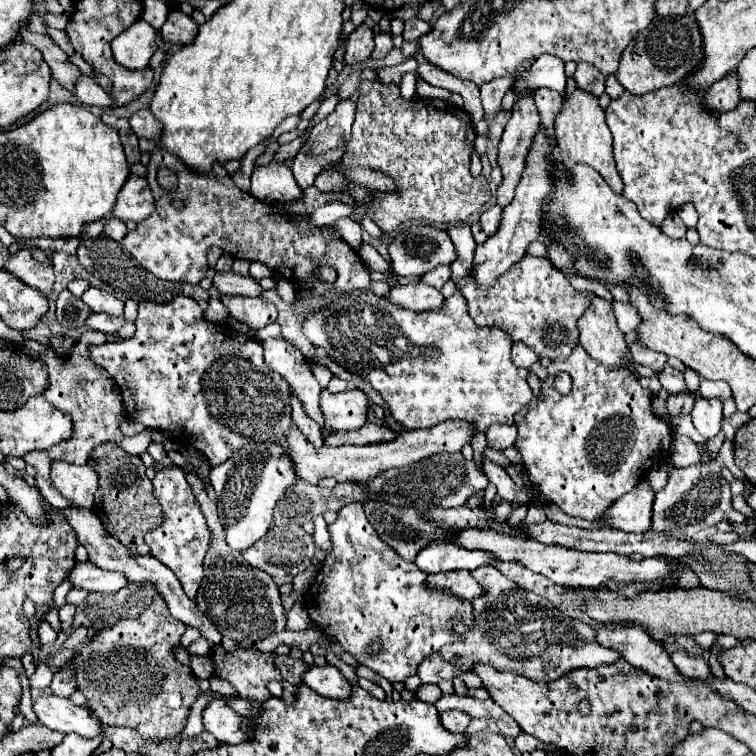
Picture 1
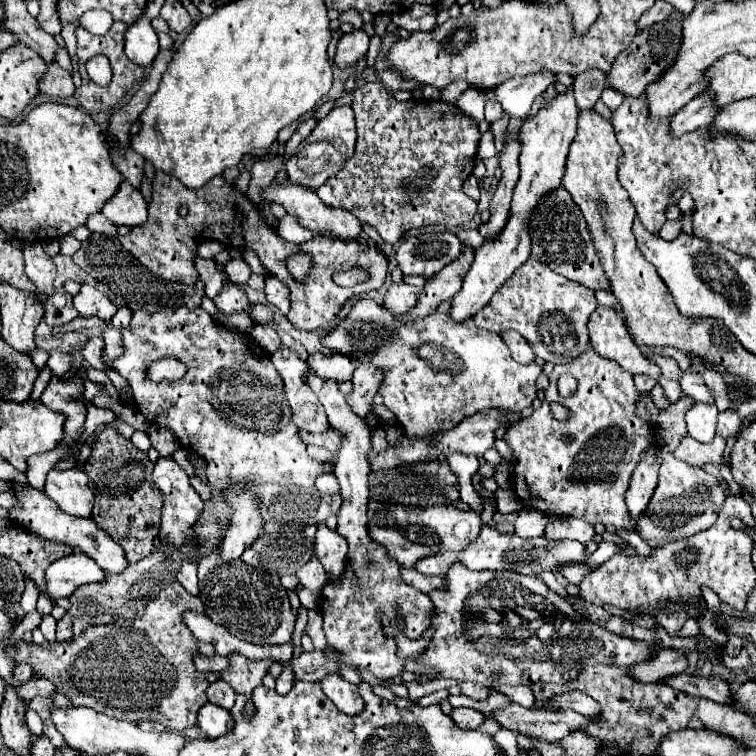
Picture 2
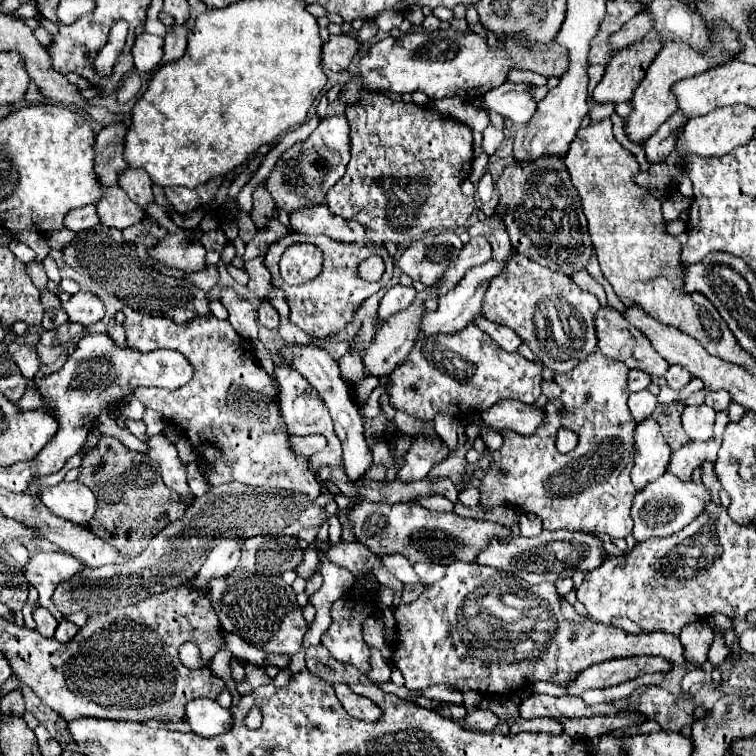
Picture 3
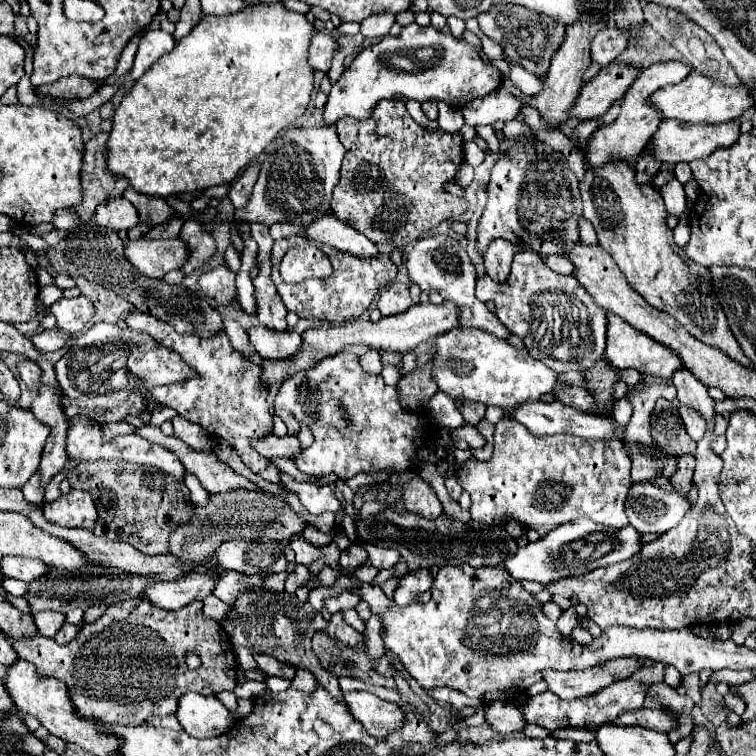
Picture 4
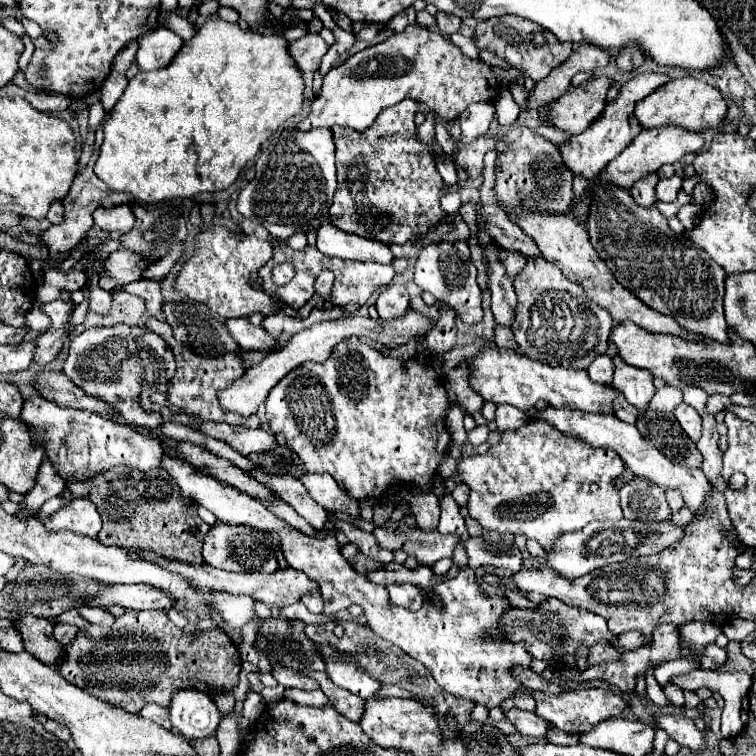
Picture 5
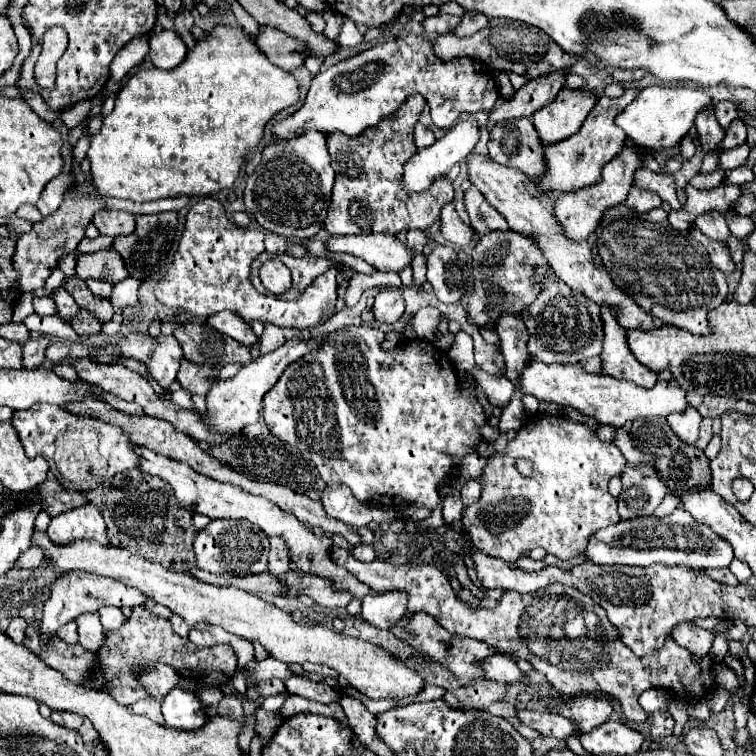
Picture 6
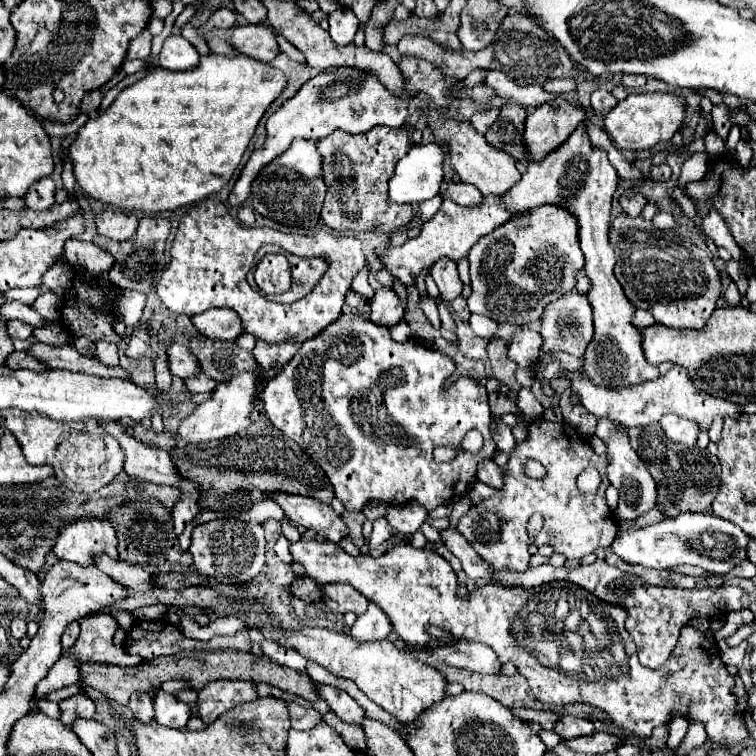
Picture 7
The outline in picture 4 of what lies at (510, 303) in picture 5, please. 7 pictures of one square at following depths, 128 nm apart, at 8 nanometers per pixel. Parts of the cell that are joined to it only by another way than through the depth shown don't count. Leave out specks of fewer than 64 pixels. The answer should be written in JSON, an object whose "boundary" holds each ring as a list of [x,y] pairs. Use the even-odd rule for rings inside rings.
{"boundary":[[[504,238],[492,240],[484,252],[486,274],[494,282],[504,284],[510,276],[510,264],[512,264],[514,254],[516,254],[516,246],[510,240],[504,240]]]}

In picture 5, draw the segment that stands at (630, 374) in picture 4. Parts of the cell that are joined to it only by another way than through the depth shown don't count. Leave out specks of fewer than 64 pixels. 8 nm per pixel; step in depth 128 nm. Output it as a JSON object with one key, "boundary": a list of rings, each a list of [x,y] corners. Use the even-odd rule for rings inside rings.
{"boundary":[[[608,354],[598,356],[598,358],[590,364],[590,368],[588,368],[588,374],[590,374],[596,382],[600,382],[601,384],[612,384],[613,373],[614,365]]]}

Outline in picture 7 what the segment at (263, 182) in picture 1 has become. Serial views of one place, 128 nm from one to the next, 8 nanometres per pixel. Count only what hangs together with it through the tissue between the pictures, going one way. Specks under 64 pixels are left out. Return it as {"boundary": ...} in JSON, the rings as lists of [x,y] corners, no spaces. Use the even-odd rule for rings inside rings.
{"boundary":[[[580,124],[572,136],[548,154],[542,162],[530,162],[528,170],[506,194],[502,196],[484,196],[482,202],[474,208],[466,208],[456,204],[450,198],[444,198],[440,210],[432,220],[422,224],[418,238],[406,240],[400,248],[382,248],[376,250],[386,270],[390,270],[404,286],[414,286],[418,274],[424,268],[432,268],[442,256],[458,262],[468,256],[472,244],[476,244],[482,236],[490,234],[500,224],[508,222],[510,216],[522,214],[528,208],[536,208],[542,204],[552,204],[558,208],[566,208],[578,222],[578,238],[580,250],[586,258],[586,276],[590,278],[588,300],[594,310],[594,338],[584,354],[584,372],[592,380],[592,384],[600,384],[606,388],[624,388],[642,384],[644,380],[652,380],[658,376],[658,366],[648,364],[642,350],[642,330],[634,326],[632,318],[636,308],[632,308],[630,300],[624,296],[620,282],[614,276],[616,254],[608,244],[610,230],[610,204],[612,196],[618,188],[616,168],[608,162],[606,152],[596,148],[584,132]]]}

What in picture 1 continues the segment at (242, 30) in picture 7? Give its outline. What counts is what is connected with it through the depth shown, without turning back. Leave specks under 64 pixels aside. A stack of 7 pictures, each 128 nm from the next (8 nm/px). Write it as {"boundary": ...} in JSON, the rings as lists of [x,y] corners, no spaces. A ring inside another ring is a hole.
{"boundary":[[[362,24],[346,40],[344,64],[354,66],[358,62],[364,62],[372,54],[372,50],[374,50],[374,32]]]}

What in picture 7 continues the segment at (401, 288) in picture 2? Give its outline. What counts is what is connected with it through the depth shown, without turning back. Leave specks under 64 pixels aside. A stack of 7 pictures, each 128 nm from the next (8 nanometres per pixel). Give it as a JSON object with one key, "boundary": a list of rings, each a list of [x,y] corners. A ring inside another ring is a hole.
{"boundary":[[[392,288],[376,290],[374,298],[370,300],[370,308],[372,308],[370,320],[380,326],[386,326],[386,328],[396,326],[404,316],[402,300],[398,298],[398,294]]]}

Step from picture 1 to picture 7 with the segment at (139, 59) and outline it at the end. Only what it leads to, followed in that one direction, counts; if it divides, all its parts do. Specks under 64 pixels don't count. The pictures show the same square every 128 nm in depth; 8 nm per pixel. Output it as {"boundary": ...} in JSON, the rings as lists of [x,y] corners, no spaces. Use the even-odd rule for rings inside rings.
{"boundary":[[[168,36],[158,58],[166,70],[190,70],[200,64],[200,52],[182,36]]]}

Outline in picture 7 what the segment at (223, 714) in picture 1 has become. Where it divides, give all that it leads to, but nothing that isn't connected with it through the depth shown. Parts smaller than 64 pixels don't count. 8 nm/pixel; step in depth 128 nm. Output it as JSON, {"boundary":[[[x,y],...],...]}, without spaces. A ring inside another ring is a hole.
{"boundary":[[[162,690],[154,696],[154,720],[168,728],[184,728],[190,718],[190,706],[176,700],[174,694],[166,694]]]}

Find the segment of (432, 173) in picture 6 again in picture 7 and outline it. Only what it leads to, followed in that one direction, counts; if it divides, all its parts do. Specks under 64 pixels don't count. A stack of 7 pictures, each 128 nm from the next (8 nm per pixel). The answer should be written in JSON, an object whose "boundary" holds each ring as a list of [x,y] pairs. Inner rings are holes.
{"boundary":[[[438,144],[412,146],[388,182],[390,204],[418,204],[440,192],[444,152]]]}

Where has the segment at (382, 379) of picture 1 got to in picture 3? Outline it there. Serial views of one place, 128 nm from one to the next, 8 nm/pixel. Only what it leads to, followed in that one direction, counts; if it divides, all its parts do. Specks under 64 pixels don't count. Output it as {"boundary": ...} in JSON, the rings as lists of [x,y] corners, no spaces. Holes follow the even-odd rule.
{"boundary":[[[468,324],[456,334],[418,336],[408,360],[392,372],[388,394],[394,408],[422,420],[432,420],[438,410],[458,416],[468,410],[488,410],[504,398],[524,400],[526,404],[536,402],[542,394],[542,370],[540,362],[530,362],[518,352],[502,350],[476,324]],[[416,438],[412,440],[412,448],[406,454],[406,464],[398,470],[398,480],[408,482],[408,480],[422,480],[428,476],[430,468],[438,462],[442,462],[448,456],[448,448],[440,440],[424,440]]]}

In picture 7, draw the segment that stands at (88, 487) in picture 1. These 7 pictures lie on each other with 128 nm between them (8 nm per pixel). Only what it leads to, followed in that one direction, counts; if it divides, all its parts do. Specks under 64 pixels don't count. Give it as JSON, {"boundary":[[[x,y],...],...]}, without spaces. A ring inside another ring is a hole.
{"boundary":[[[78,520],[60,532],[60,540],[56,540],[56,548],[52,552],[62,560],[88,568],[94,566],[94,558],[98,554],[106,554],[116,560],[118,538],[108,520]]]}

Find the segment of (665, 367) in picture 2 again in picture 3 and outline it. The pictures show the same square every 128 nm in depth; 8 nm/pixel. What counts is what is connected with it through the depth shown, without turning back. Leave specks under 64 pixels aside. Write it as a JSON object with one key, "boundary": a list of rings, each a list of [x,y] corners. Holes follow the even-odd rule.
{"boundary":[[[678,364],[670,366],[670,370],[664,374],[664,378],[666,378],[668,386],[670,386],[670,388],[674,388],[674,390],[682,390],[682,388],[692,380],[690,372],[688,372],[686,368],[678,366]]]}

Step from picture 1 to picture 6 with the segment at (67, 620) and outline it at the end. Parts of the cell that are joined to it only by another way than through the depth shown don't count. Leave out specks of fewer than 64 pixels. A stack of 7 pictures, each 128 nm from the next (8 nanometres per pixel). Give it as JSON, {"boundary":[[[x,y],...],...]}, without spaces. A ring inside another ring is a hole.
{"boundary":[[[68,622],[64,624],[64,628],[60,628],[60,632],[56,632],[56,636],[68,644],[76,644],[78,642],[78,626],[74,622]]]}

